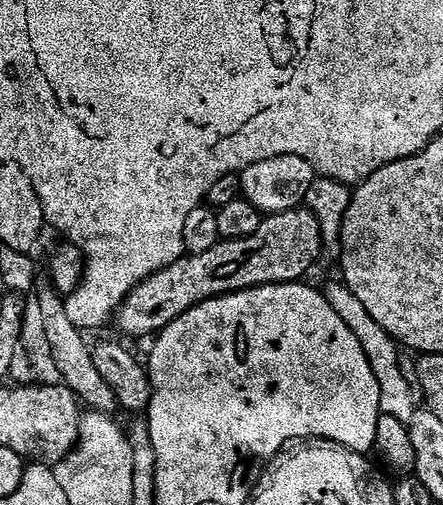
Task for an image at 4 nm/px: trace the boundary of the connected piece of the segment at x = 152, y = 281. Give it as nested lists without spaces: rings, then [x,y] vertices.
[[[307,208],[269,214],[258,228],[258,232],[254,232],[254,236],[246,236],[242,240],[221,240],[217,246],[209,248],[206,252],[185,253],[184,257],[174,264],[154,272],[142,284],[135,286],[130,297],[124,301],[124,319],[120,322],[120,330],[124,334],[133,334],[136,338],[142,337],[143,334],[155,336],[171,322],[178,320],[178,316],[190,312],[190,308],[211,298],[223,294],[237,294],[239,290],[253,290],[255,286],[273,286],[307,279],[312,265],[322,258],[322,247],[323,236],[319,222]]]

